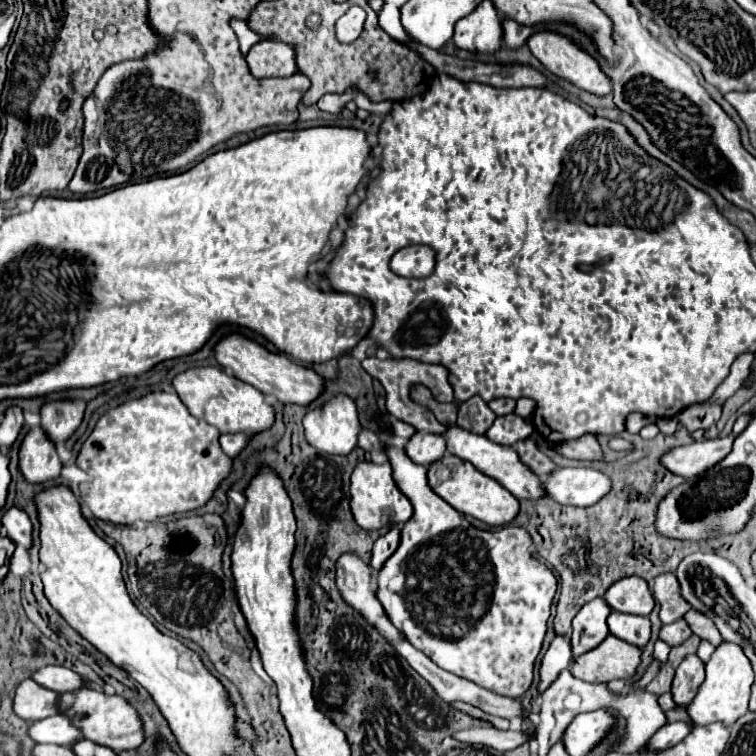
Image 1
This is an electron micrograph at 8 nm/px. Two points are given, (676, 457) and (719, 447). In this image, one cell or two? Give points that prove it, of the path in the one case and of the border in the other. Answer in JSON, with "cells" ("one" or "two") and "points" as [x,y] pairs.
{"cells":"one","points":[[697,456]]}

